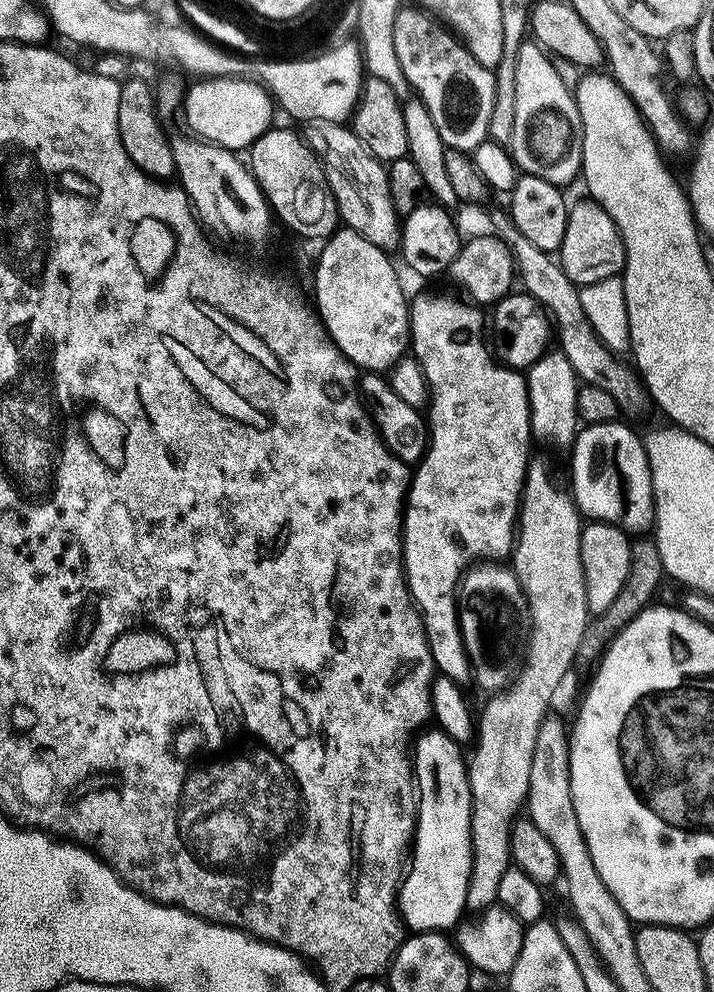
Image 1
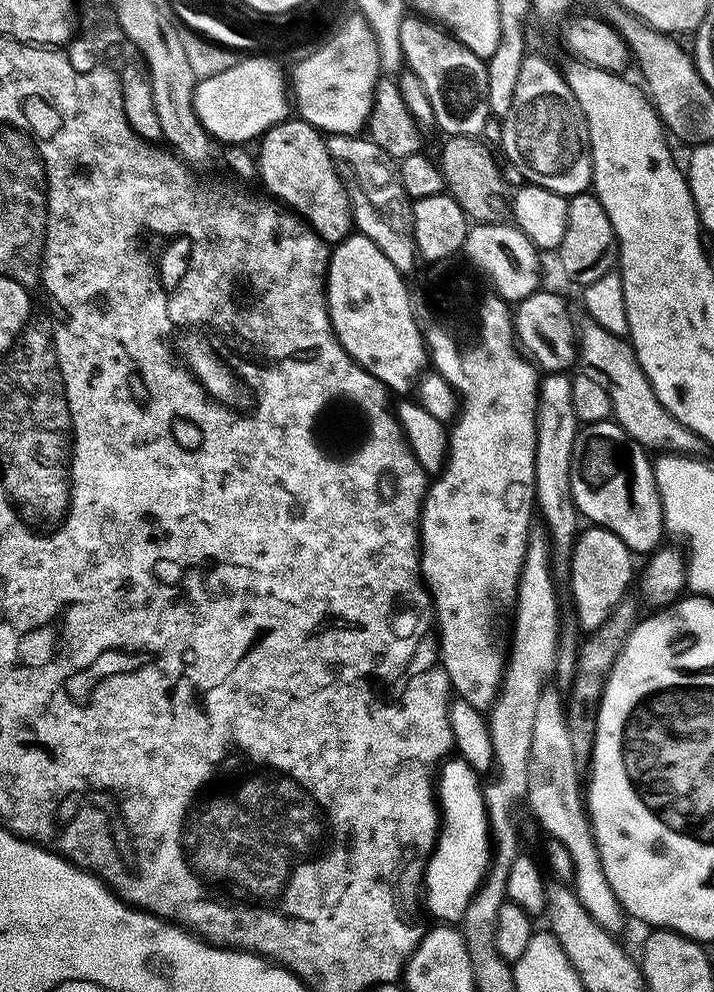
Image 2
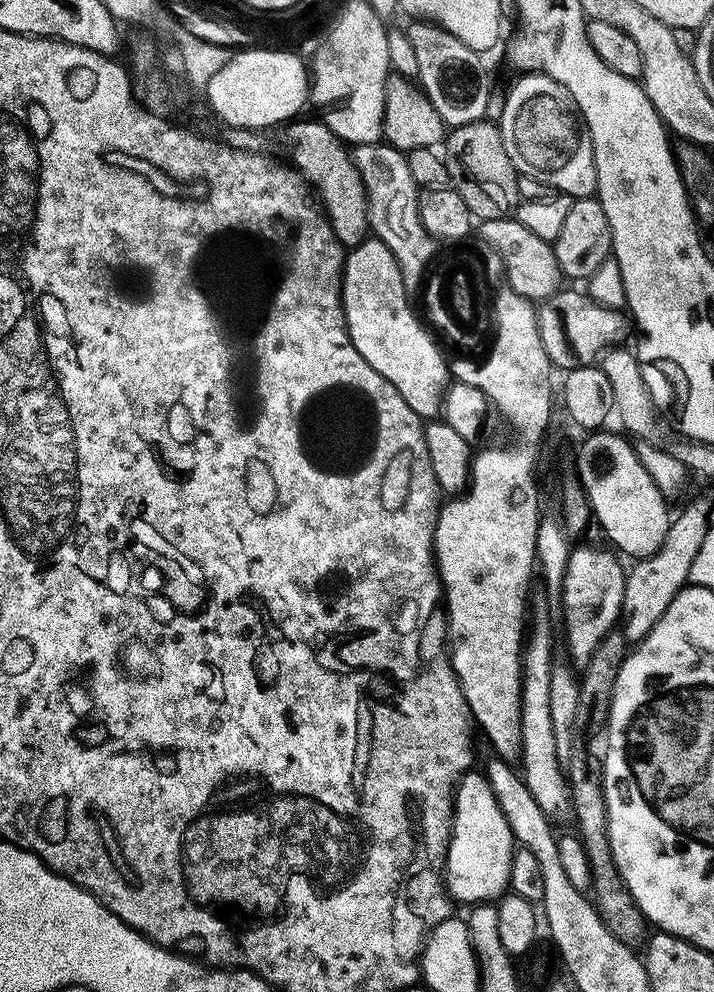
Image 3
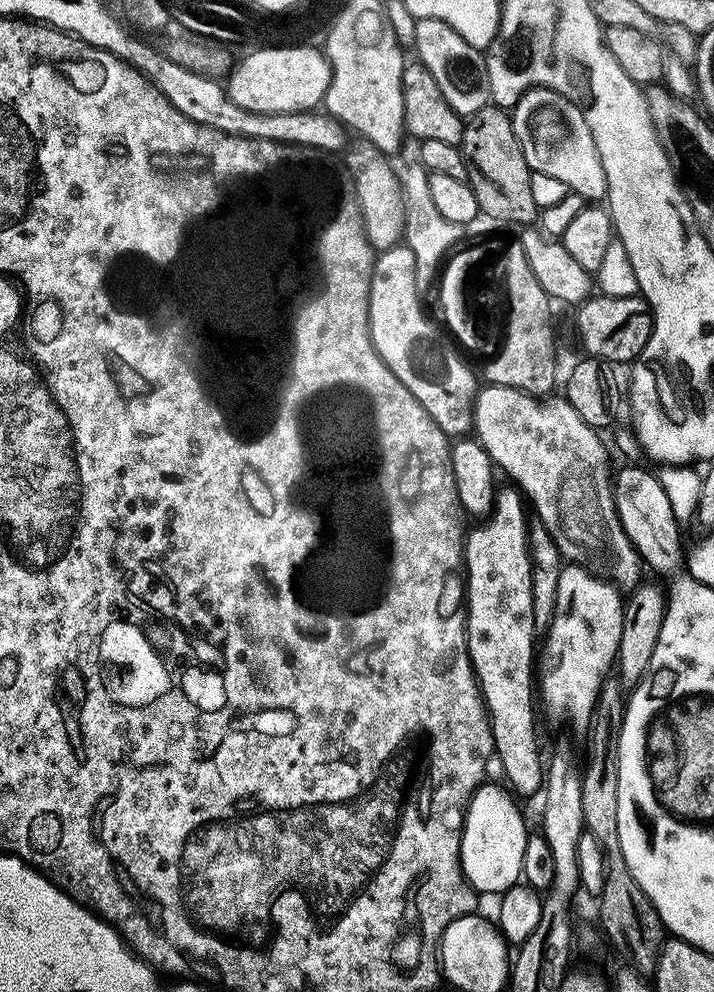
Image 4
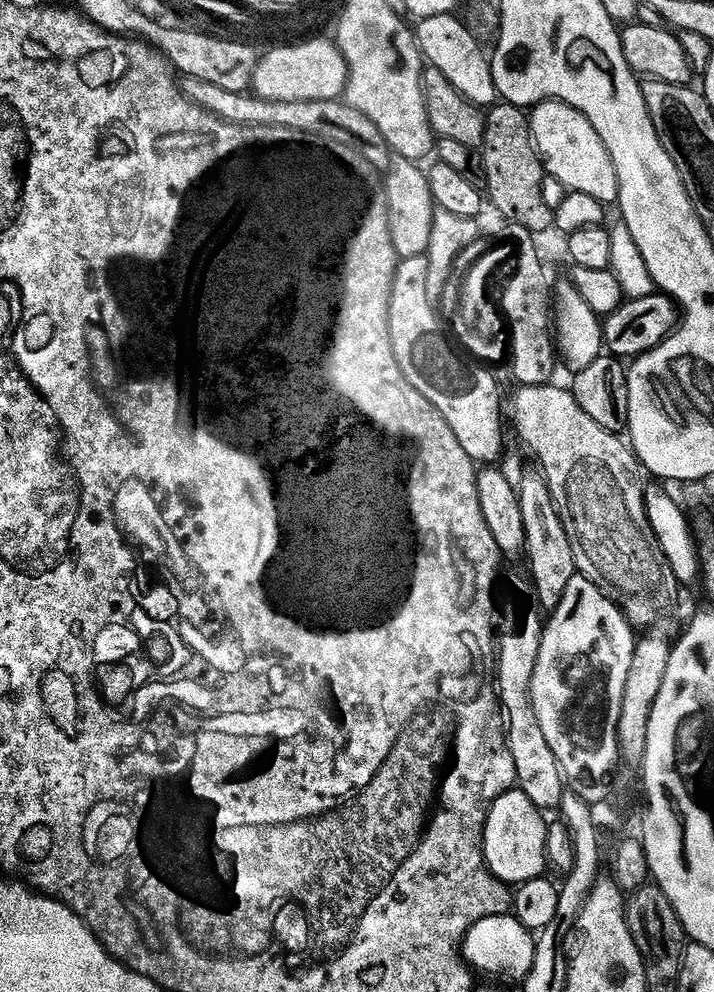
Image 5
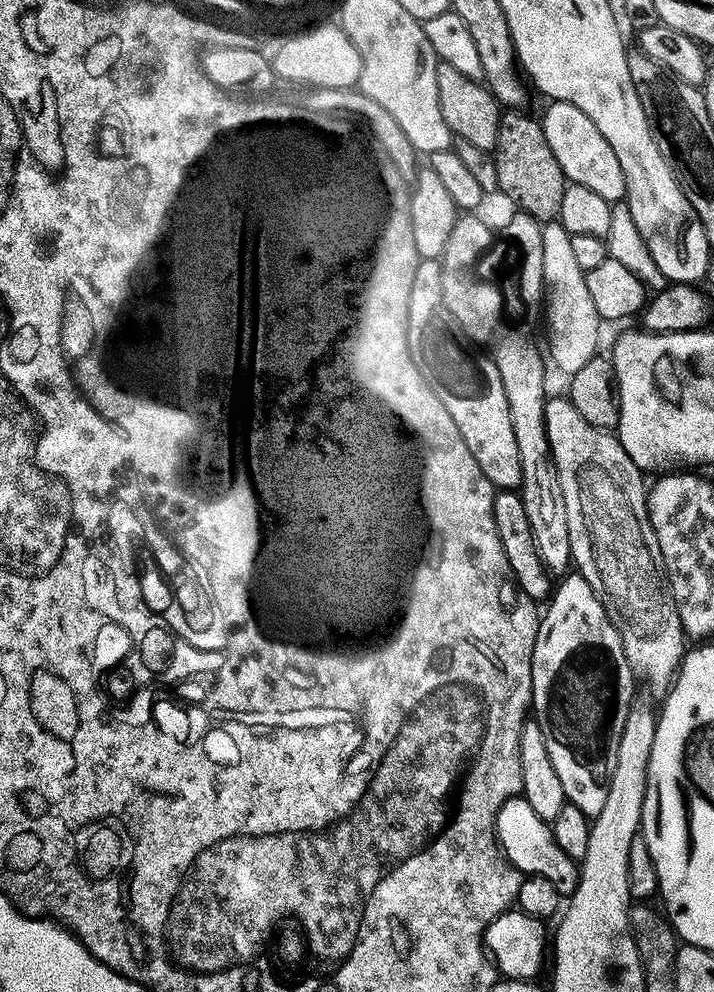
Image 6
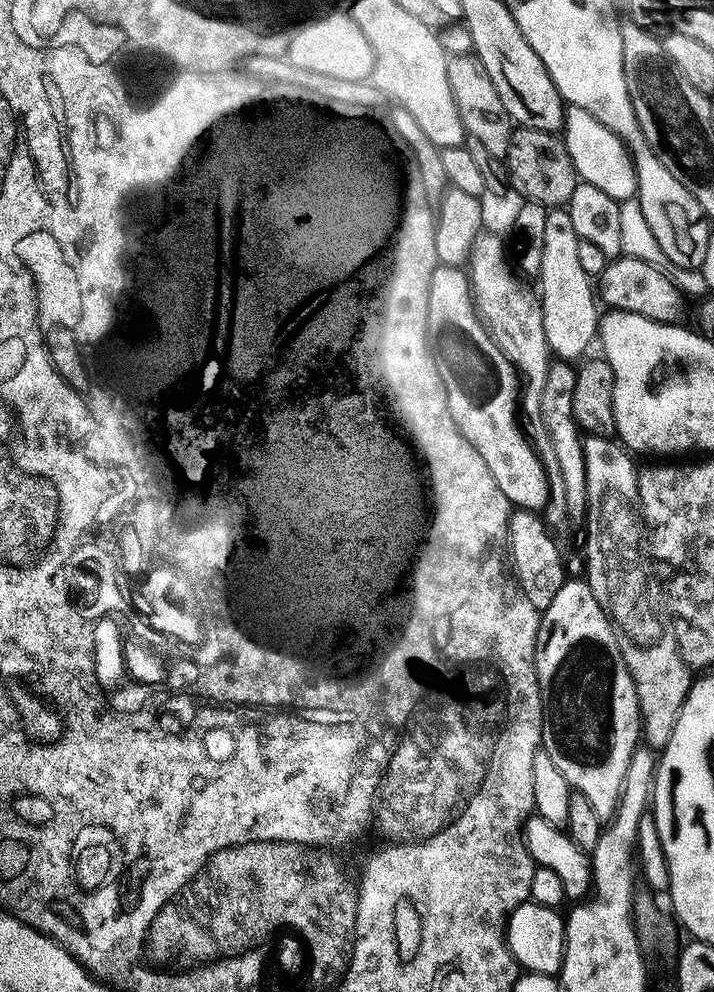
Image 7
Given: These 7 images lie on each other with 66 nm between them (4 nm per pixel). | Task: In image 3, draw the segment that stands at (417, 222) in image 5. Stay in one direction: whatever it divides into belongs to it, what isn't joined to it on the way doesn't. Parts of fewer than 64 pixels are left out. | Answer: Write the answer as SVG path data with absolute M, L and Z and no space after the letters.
M302 121L291 123L286 130L292 152L291 163L311 187L316 186L315 191L319 201L340 244L348 250L357 248L366 241L371 231L365 182L356 168L351 151L342 140L334 136L333 132L321 121Z

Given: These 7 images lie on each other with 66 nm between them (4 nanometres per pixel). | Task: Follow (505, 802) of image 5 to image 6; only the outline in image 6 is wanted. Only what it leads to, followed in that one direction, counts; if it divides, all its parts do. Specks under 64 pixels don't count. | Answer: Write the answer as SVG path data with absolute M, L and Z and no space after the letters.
M509 800L496 819L496 839L508 863L523 872L525 877L541 876L554 882L564 898L570 898L576 893L576 887L580 884L581 865L570 859L562 846L558 846L549 821L538 818L538 814L534 814L534 806L530 806L528 800Z

